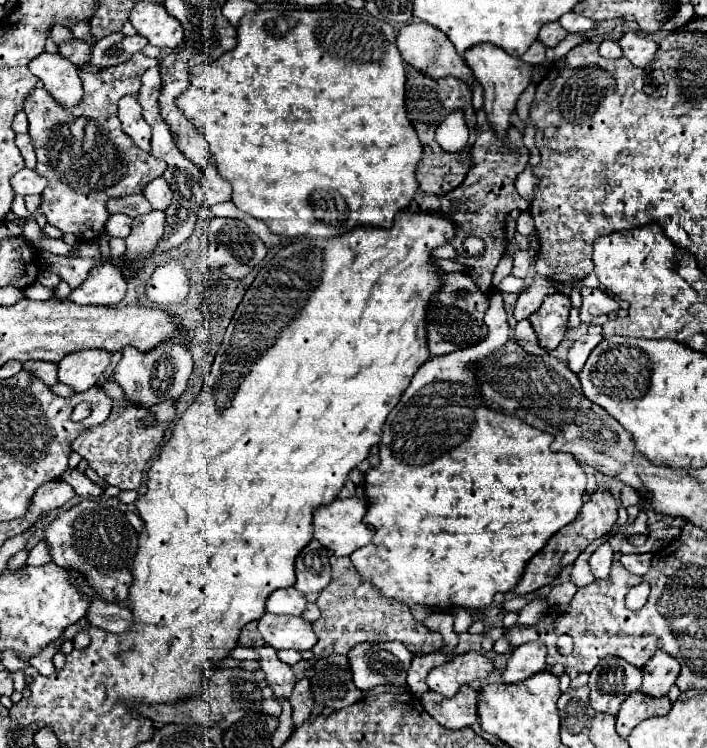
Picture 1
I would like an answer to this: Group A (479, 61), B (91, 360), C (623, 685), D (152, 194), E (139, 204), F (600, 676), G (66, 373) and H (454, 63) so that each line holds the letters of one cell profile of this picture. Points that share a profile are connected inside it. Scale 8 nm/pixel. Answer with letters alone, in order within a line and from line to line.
A
B G
C F
D
E
H

